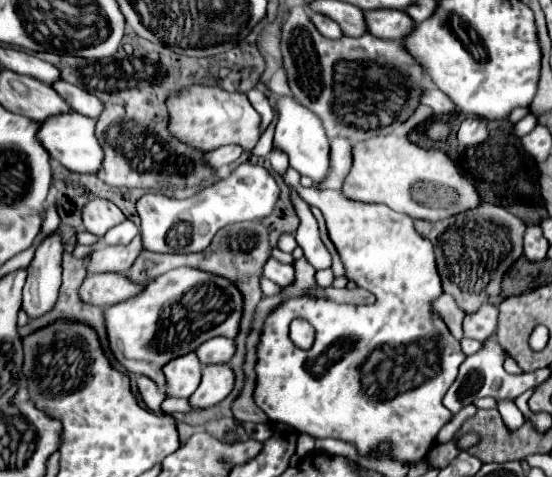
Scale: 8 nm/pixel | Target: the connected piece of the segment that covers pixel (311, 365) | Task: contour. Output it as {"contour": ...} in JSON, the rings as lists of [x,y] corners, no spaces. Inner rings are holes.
{"contour":[[[291,167],[283,175],[283,180],[297,188],[305,202],[323,212],[329,238],[345,266],[345,276],[349,276],[349,280],[353,280],[359,288],[371,290],[377,302],[371,306],[355,306],[329,302],[325,298],[291,298],[275,306],[263,322],[257,344],[255,402],[267,414],[269,422],[287,424],[313,438],[341,438],[355,444],[361,454],[371,454],[377,450],[381,440],[389,440],[397,460],[421,460],[435,442],[439,428],[453,416],[441,400],[455,382],[457,370],[465,360],[459,340],[451,336],[441,318],[431,310],[431,302],[443,294],[433,244],[415,232],[409,216],[399,214],[383,204],[353,202],[339,190],[321,192],[313,186],[303,188],[300,174]],[[295,318],[303,318],[315,326],[317,340],[313,348],[301,350],[291,342],[289,322]]]}

